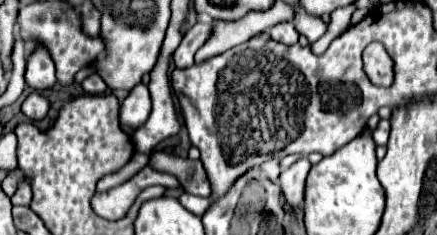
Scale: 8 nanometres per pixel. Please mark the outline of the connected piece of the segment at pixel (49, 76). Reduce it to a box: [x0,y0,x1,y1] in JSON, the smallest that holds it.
[26,43,56,89]

